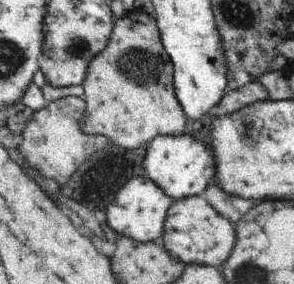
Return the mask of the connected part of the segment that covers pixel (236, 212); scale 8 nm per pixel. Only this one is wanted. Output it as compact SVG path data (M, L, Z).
M216 180L208 183L204 196L212 208L218 214L226 217L232 224L239 221L253 206L263 202L262 199L246 199L238 195L228 194L218 186Z

